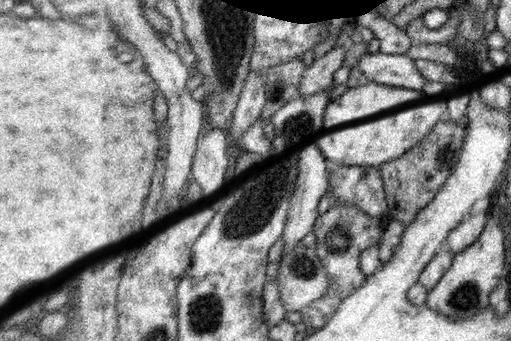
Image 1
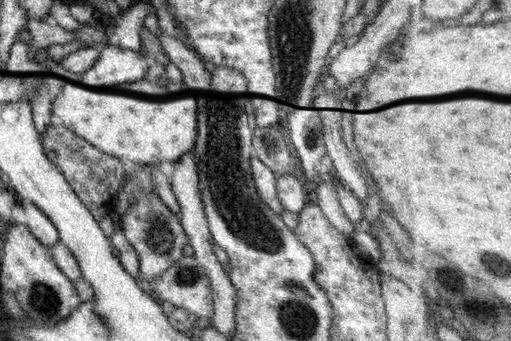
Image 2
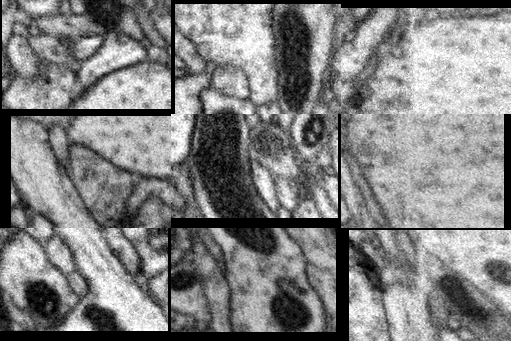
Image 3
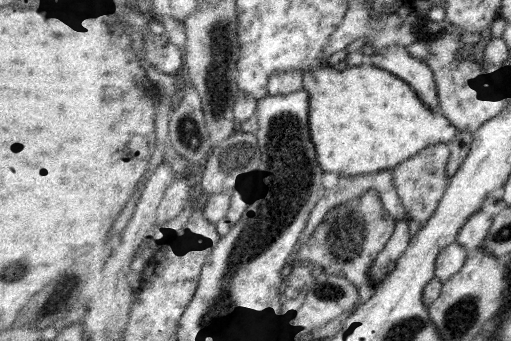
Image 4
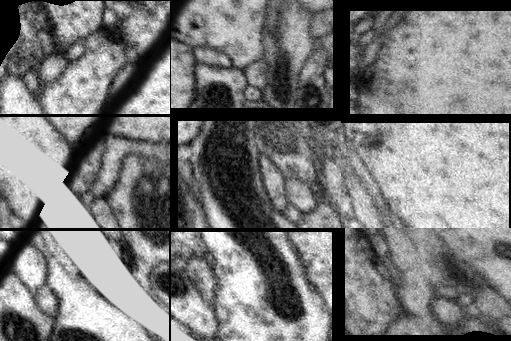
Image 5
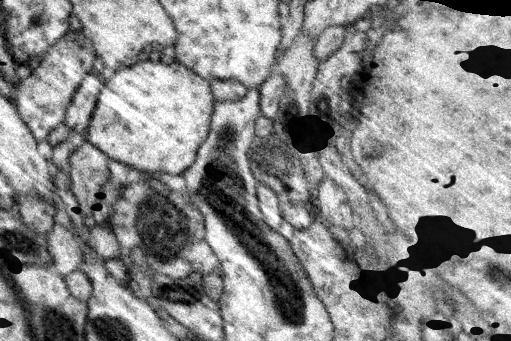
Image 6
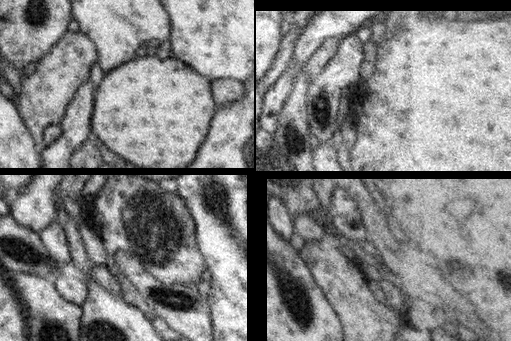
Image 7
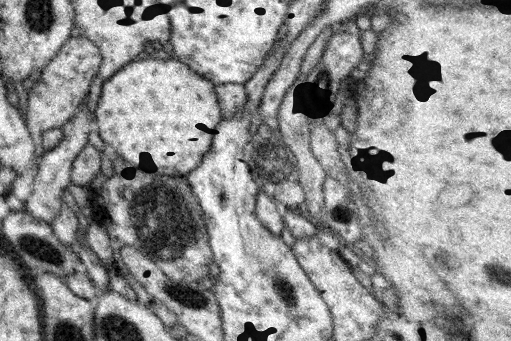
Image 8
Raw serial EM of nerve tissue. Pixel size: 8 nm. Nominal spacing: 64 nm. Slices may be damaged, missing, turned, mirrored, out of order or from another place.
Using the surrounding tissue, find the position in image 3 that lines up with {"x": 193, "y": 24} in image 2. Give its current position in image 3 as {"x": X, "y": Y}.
{"x": 197, "y": 20}

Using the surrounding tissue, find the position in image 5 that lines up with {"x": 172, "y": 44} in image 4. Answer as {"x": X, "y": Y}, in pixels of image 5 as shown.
{"x": 328, "y": 30}

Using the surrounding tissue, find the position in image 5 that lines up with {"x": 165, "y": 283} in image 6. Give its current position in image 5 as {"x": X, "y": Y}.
{"x": 160, "y": 270}

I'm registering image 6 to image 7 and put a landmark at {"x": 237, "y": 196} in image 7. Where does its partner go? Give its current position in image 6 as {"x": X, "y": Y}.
{"x": 246, "y": 192}

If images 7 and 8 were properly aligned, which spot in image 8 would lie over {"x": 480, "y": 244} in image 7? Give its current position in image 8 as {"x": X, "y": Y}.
{"x": 469, "y": 236}

